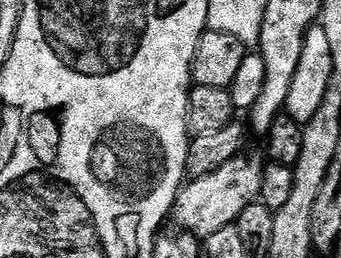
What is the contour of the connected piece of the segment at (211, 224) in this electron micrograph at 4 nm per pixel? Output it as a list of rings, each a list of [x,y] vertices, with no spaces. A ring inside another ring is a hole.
[[[241,153],[236,155],[222,169],[214,169],[214,173],[206,173],[197,179],[189,178],[176,195],[176,203],[172,206],[172,215],[179,226],[201,241],[206,241],[218,229],[233,226],[236,219],[246,209],[246,205],[257,202],[261,198],[260,190],[264,187],[264,163],[256,155]]]

